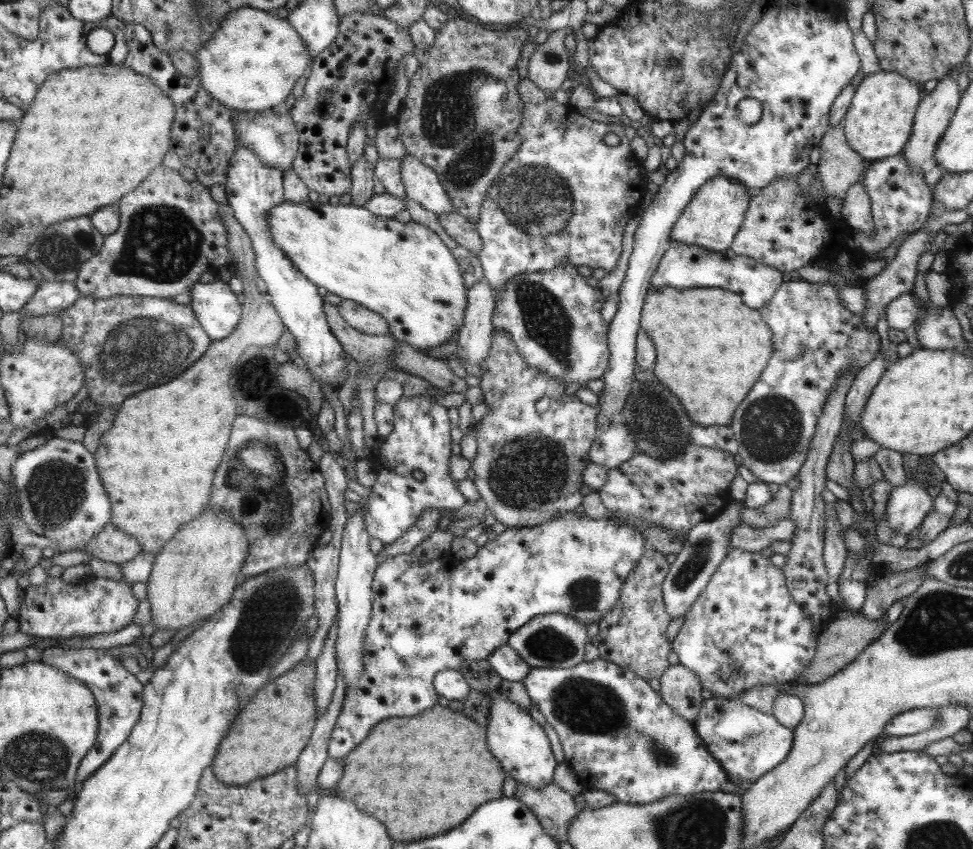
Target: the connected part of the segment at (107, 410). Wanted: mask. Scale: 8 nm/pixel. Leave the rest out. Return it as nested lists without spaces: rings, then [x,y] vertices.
[[[86,295],[80,296],[73,306],[64,309],[59,315],[64,324],[61,340],[64,341],[64,346],[80,357],[86,376],[88,397],[102,408],[100,413],[95,414],[84,425],[86,432],[83,443],[94,454],[98,451],[103,434],[111,430],[117,416],[113,406],[121,408],[129,394],[153,388],[157,386],[157,382],[164,385],[165,382],[177,378],[193,362],[199,360],[211,344],[211,339],[205,334],[192,307],[175,303],[171,299],[143,296],[116,296],[105,299]]]

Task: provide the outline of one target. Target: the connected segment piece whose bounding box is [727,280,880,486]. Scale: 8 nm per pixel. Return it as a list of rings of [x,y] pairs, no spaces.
[[[790,280],[760,309],[760,317],[772,331],[772,354],[758,380],[740,402],[727,428],[737,443],[737,456],[741,464],[764,484],[785,485],[800,470],[816,422],[823,412],[824,402],[831,396],[840,374],[851,369],[858,372],[876,356],[880,348],[880,336],[875,329],[864,326],[860,315],[849,312],[838,299],[837,291],[831,284],[809,284],[804,280]]]

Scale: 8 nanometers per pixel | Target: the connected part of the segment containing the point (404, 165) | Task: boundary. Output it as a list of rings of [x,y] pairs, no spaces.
[[[405,155],[400,159],[400,182],[404,193],[425,210],[436,215],[453,212],[453,206],[439,176],[420,159]]]

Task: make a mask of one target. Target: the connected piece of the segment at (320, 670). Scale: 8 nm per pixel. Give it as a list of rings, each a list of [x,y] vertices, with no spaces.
[[[336,620],[333,626],[329,628],[327,635],[324,636],[325,640],[323,641],[321,650],[313,660],[316,663],[314,694],[317,717],[325,710],[325,707],[331,700],[335,679],[338,673],[334,645],[336,641],[335,629],[337,629]]]

